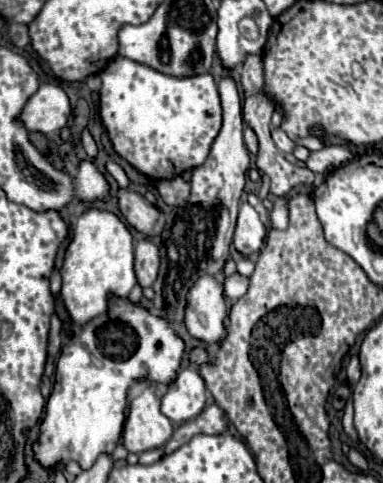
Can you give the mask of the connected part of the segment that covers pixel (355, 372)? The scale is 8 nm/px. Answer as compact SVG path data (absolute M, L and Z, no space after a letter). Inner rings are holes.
M353 355L353 357L351 357L351 361L349 361L349 365L347 365L347 379L349 379L349 385L353 387L353 385L359 381L359 377L361 377L359 357L357 357L357 355Z

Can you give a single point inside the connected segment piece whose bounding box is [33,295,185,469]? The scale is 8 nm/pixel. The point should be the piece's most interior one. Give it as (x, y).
(127, 345)

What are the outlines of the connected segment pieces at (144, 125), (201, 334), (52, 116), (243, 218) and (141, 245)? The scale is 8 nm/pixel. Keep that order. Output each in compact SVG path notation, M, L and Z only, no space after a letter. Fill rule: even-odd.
M115 57L101 71L101 91L99 91L99 115L103 113L103 125L115 147L115 153L133 165L137 171L151 179L173 179L181 173L205 163L217 131L221 131L221 97L217 85L209 73L193 77L173 77L159 73L143 63L131 61L127 57Z
M203 275L193 283L187 295L185 307L185 325L187 331L201 341L215 343L223 339L225 327L223 319L227 317L223 283L213 275Z
M55 83L41 85L39 91L25 105L21 115L29 131L41 131L45 135L57 133L59 129L63 129L69 117L71 117L69 97Z
M241 203L237 229L235 229L235 237L233 237L235 249L245 257L255 255L265 243L265 235L267 235L267 229L265 229L259 213L249 203Z
M141 239L135 245L135 273L141 287L151 287L159 271L159 251L149 239Z

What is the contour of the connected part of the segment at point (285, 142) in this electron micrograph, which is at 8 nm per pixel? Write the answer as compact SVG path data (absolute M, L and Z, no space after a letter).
M273 129L273 141L275 141L275 145L277 145L283 153L293 153L293 149L295 149L295 141L291 141L291 139L285 135L285 131L281 131L281 129Z

